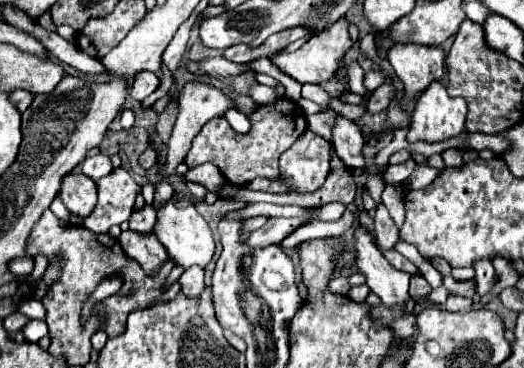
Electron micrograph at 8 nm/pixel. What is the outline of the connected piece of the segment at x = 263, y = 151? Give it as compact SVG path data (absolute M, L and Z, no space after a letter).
M278 98L274 102L260 104L252 114L248 114L248 120L250 120L250 132L246 134L236 132L226 122L226 118L212 118L210 122L206 122L188 151L185 158L187 166L192 168L207 162L212 163L218 167L226 181L234 186L246 186L258 176L276 178L280 154L288 150L296 142L296 138L306 130L304 110L292 100Z

